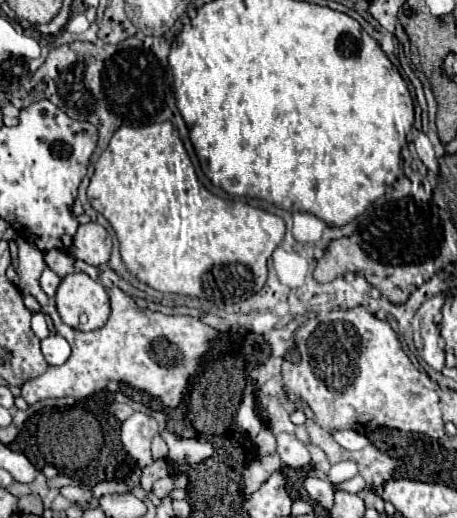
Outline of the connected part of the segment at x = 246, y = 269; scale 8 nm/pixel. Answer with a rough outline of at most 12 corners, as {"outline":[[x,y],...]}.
{"outline":[[171,122],[119,128],[87,198],[159,292],[259,292],[283,218],[211,194]]}

